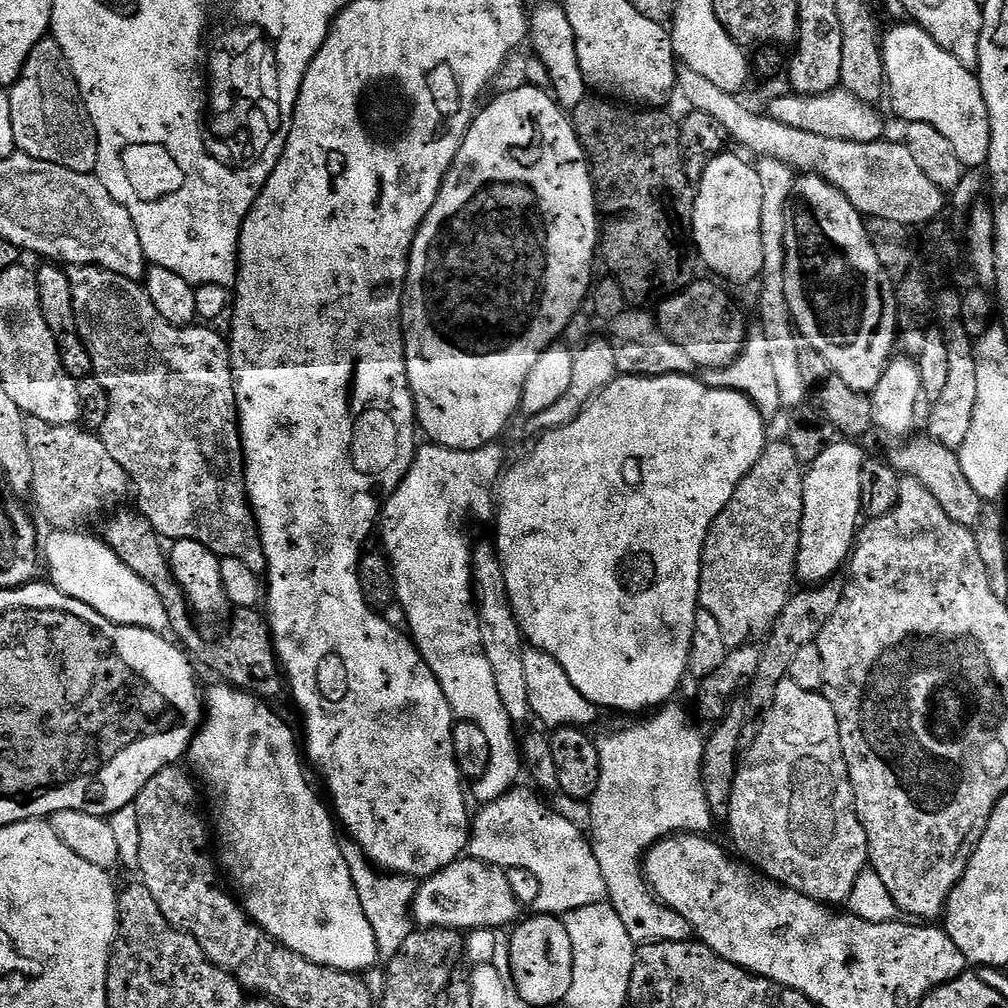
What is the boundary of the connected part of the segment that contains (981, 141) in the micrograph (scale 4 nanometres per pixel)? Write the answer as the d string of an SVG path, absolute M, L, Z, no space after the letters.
M915 22L907 23L887 31L882 40L885 77L893 110L904 122L925 121L935 126L953 143L967 169L985 165L992 141L992 119L979 77L946 51L924 27Z

